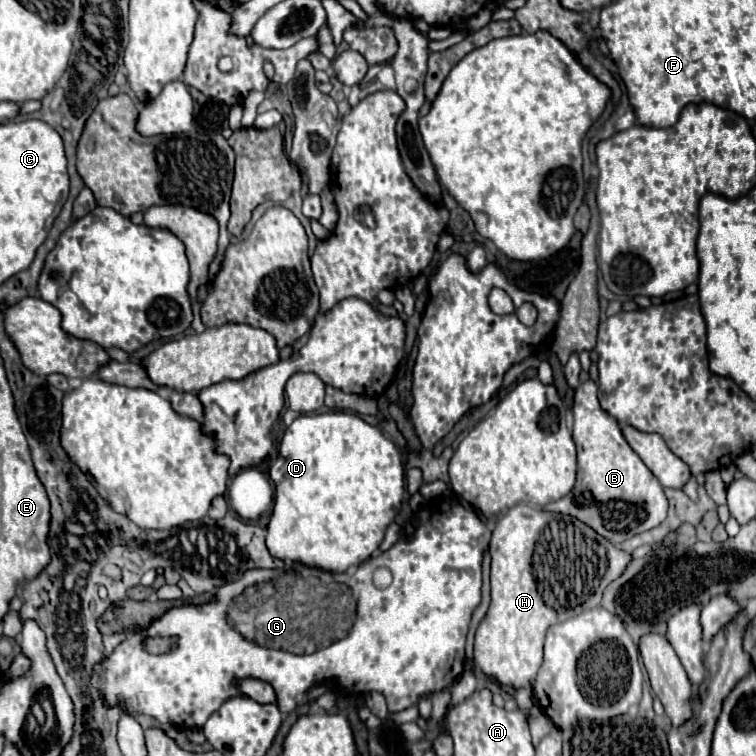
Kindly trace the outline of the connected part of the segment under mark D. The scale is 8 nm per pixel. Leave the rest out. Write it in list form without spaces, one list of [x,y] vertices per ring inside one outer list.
[[[328,411],[328,413],[312,413],[312,415],[300,415],[292,421],[292,425],[284,431],[284,437],[278,447],[278,457],[270,465],[270,479],[276,485],[276,501],[274,501],[274,511],[267,526],[266,545],[270,553],[278,559],[292,559],[304,565],[314,565],[324,571],[348,571],[362,561],[370,559],[370,555],[380,547],[386,527],[394,521],[400,503],[402,503],[402,493],[404,493],[404,465],[398,447],[394,441],[384,437],[380,427],[366,423],[362,417],[354,413],[344,413],[344,411]]]

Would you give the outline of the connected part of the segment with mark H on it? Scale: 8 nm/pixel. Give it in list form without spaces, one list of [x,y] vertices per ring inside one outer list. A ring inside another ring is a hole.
[[[514,505],[496,523],[490,541],[492,571],[490,571],[490,607],[480,621],[474,637],[474,663],[502,685],[520,689],[532,687],[532,681],[542,665],[542,645],[550,625],[570,619],[586,609],[600,605],[602,593],[610,581],[622,575],[628,565],[628,555],[600,537],[582,521],[550,513],[532,505]]]

